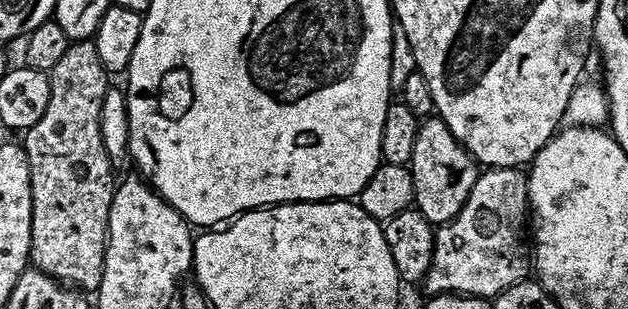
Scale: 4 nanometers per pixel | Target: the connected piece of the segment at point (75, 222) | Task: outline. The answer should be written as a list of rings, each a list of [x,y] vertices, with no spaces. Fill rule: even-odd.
[[[91,39],[73,41],[61,61],[49,72],[51,88],[49,105],[37,125],[28,127],[21,139],[21,146],[29,157],[31,178],[31,254],[34,270],[44,271],[49,278],[70,285],[80,292],[98,292],[103,272],[103,254],[107,248],[107,222],[109,205],[117,179],[111,176],[113,161],[101,145],[101,101],[109,86],[109,72],[101,65],[97,49]]]

